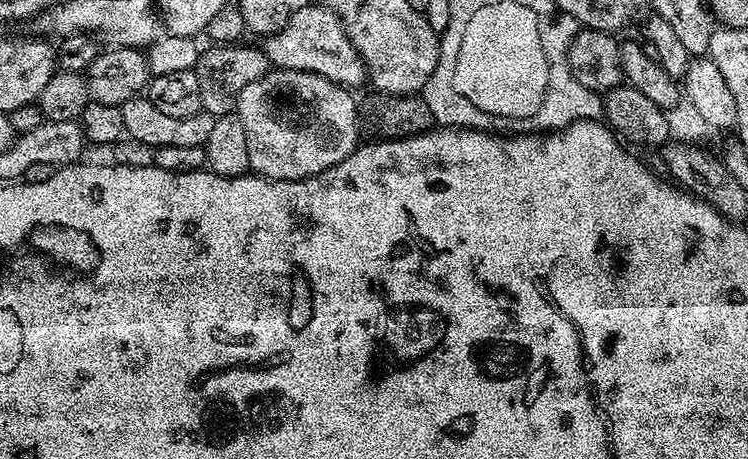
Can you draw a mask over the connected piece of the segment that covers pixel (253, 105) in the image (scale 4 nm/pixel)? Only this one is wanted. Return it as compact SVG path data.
M272 68L258 82L250 82L238 94L235 115L246 130L246 147L250 153L250 169L267 180L305 180L338 162L342 162L358 146L356 109L358 100L349 89L327 80L325 76L302 70Z

